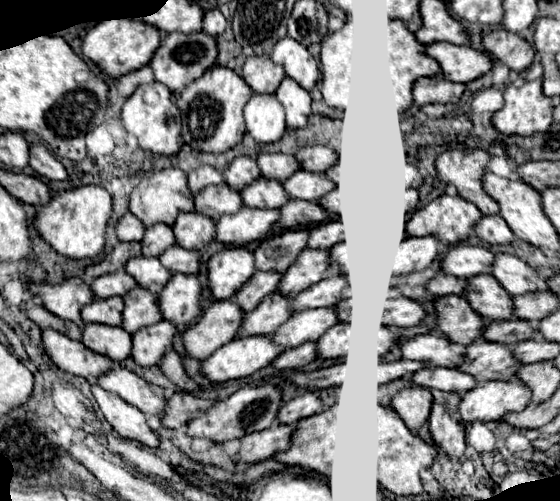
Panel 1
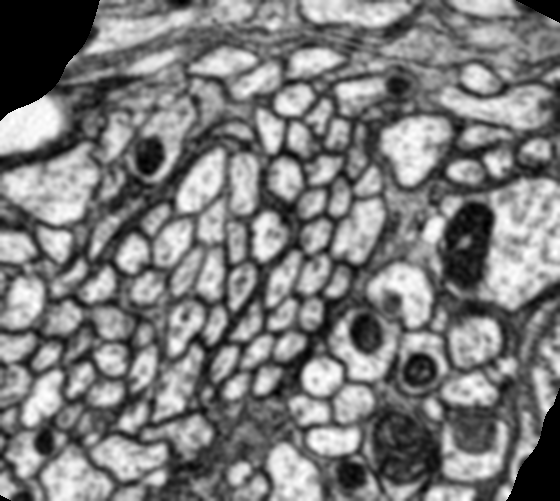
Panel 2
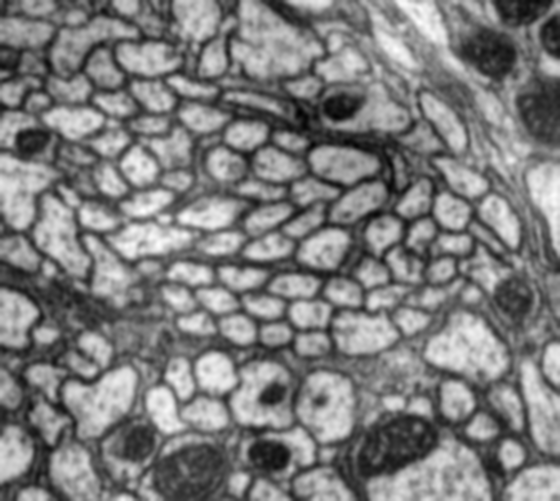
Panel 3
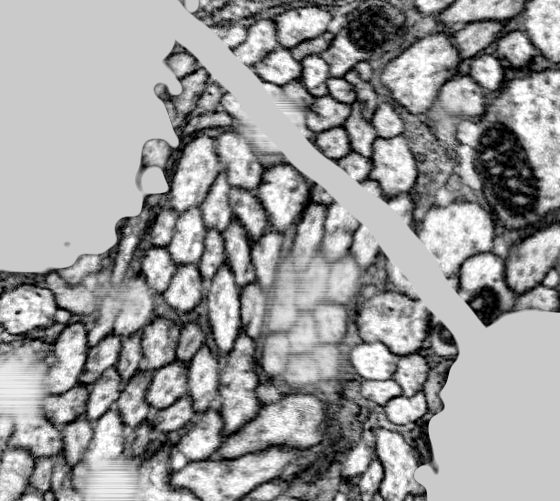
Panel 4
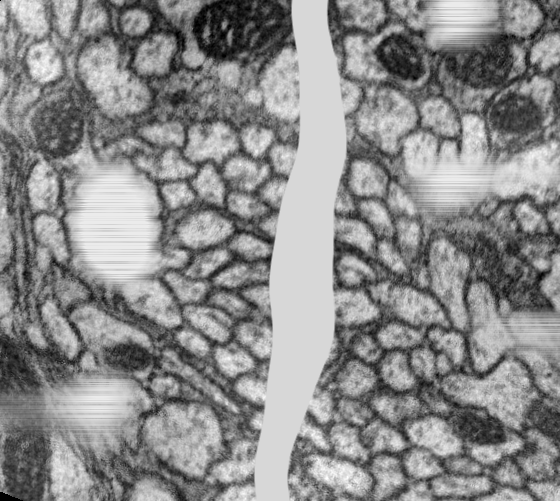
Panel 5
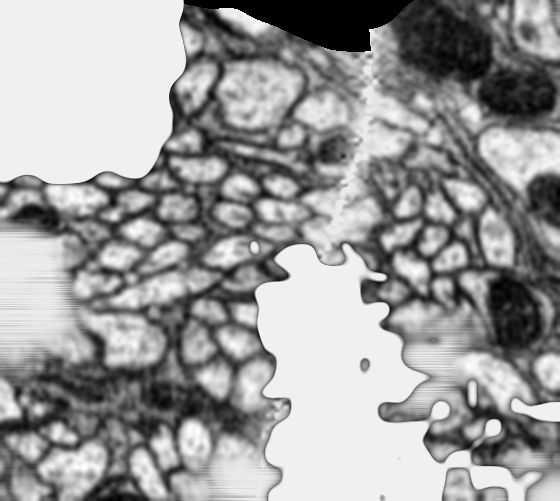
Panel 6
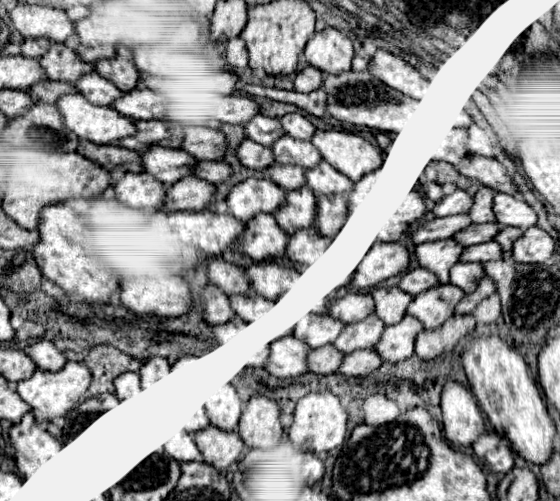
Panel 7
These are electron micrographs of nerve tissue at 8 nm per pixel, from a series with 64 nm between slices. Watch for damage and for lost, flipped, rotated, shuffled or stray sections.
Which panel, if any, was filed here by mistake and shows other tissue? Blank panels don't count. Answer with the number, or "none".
none

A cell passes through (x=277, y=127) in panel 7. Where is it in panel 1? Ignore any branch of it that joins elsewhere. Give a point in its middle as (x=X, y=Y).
(x=340, y=340)

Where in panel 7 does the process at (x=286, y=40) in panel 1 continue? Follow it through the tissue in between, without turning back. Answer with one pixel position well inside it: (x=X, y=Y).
(x=179, y=444)

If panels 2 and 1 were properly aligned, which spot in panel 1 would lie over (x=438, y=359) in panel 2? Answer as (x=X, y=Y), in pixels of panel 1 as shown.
(x=172, y=47)

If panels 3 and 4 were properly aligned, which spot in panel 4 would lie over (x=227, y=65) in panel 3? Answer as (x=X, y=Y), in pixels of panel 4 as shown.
(x=86, y=290)

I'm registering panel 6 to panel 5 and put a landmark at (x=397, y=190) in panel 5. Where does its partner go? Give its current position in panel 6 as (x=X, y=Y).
(x=211, y=387)

